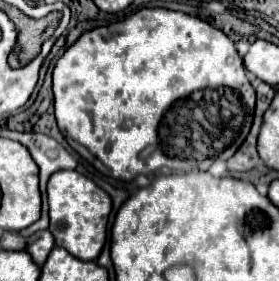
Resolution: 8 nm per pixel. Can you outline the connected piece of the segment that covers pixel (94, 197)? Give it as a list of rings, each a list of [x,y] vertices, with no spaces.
[[[58,171],[50,175],[46,193],[50,207],[48,231],[54,235],[54,245],[64,247],[76,259],[96,261],[106,241],[106,225],[112,211],[112,201],[108,193],[78,171]]]

